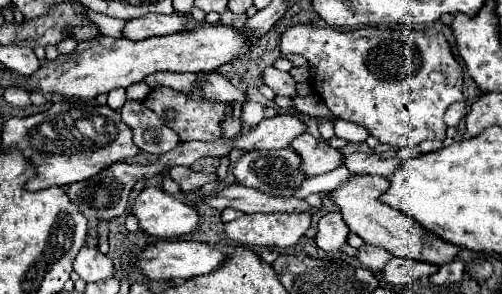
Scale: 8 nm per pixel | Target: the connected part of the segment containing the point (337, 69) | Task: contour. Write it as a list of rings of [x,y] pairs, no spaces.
[[[298,24],[288,28],[282,34],[280,40],[280,52],[282,56],[288,54],[300,54],[304,56],[312,66],[316,66],[316,78],[314,78],[314,92],[316,96],[330,108],[330,112],[334,114],[334,118],[342,118],[354,124],[360,124],[368,130],[370,136],[376,136],[382,144],[388,146],[398,146],[398,148],[406,148],[406,146],[420,146],[420,142],[424,140],[444,140],[446,138],[446,124],[442,122],[444,112],[450,104],[464,100],[462,94],[462,66],[456,62],[452,48],[448,44],[448,40],[444,38],[444,34],[434,34],[434,36],[426,36],[422,30],[396,30],[396,28],[386,28],[386,26],[376,26],[376,28],[358,28],[358,30],[338,30],[332,26],[314,26],[314,24]]]

